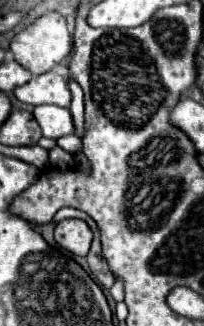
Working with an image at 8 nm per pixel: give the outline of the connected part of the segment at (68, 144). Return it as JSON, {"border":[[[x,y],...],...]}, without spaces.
{"border":[[[72,134],[72,136],[62,136],[62,138],[58,140],[58,146],[64,148],[66,152],[80,154],[80,152],[82,152],[82,138],[78,138],[76,134]]]}

